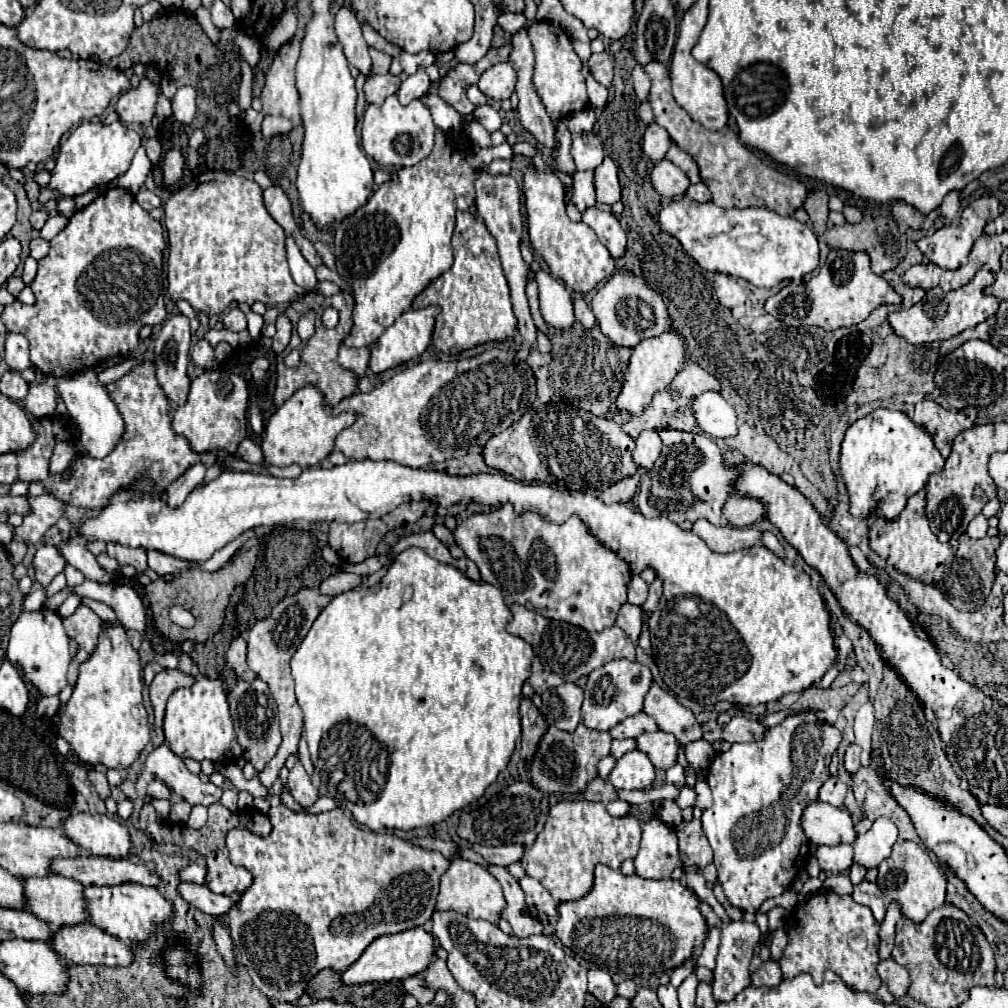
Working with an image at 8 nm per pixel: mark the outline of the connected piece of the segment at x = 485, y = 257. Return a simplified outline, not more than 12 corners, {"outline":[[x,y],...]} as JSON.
{"outline":[[458,212],[452,267],[414,308],[442,308],[432,344],[460,354],[512,338],[496,242]]}

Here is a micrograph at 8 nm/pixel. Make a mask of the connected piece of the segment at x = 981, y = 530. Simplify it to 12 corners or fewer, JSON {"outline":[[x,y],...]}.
{"outline":[[984,514],[970,522],[966,532],[970,538],[984,538],[988,518]]}

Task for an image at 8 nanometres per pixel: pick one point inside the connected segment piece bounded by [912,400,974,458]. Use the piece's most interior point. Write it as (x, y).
(944, 425)

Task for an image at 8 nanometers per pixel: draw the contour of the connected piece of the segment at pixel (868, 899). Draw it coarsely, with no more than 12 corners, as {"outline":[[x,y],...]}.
{"outline":[[876,882],[854,886],[854,902],[868,906],[878,922],[886,914],[884,894]]}

